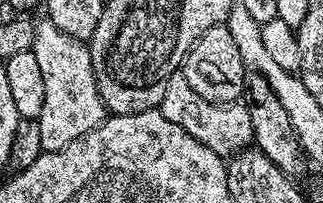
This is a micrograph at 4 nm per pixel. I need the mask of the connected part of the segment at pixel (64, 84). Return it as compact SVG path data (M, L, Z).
M50 21L35 23L35 40L31 52L37 57L41 77L45 77L45 105L41 105L38 121L43 151L60 151L85 133L99 126L109 112L99 96L95 79L97 64L91 59L91 48L82 39L69 37Z

